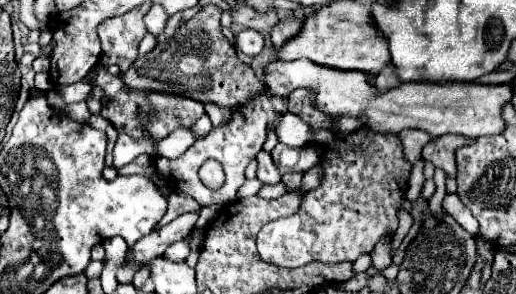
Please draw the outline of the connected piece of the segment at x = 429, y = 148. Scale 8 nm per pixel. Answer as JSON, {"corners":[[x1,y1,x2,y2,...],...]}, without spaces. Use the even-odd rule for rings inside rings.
{"corners":[[442,135,440,139,432,139,422,149,422,159,430,161,434,167,444,169,448,175,456,175,454,153,456,149,468,145,470,139,462,135]]}

